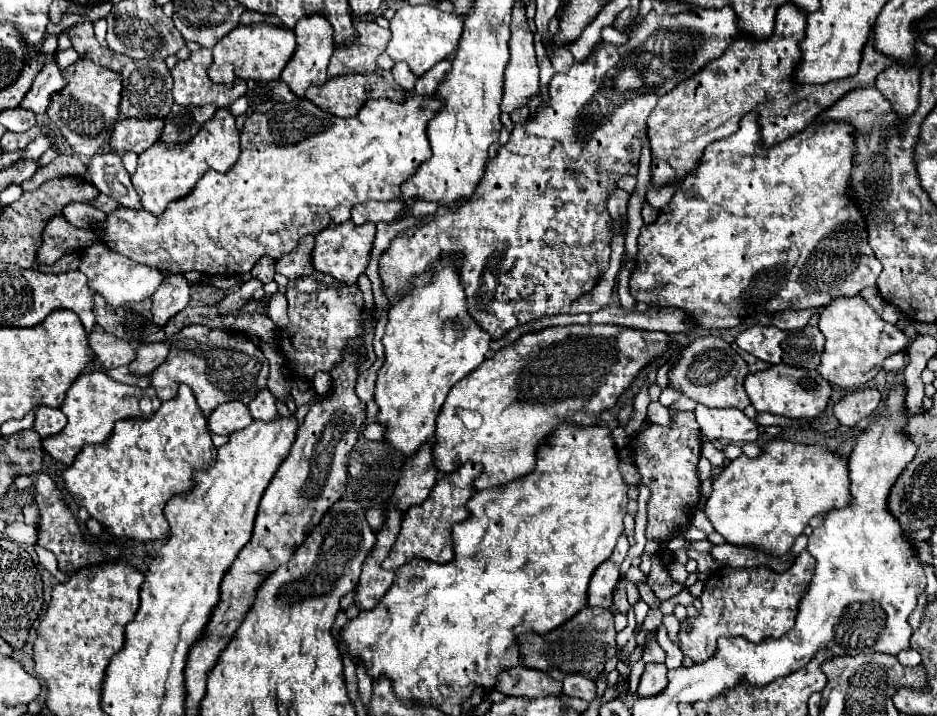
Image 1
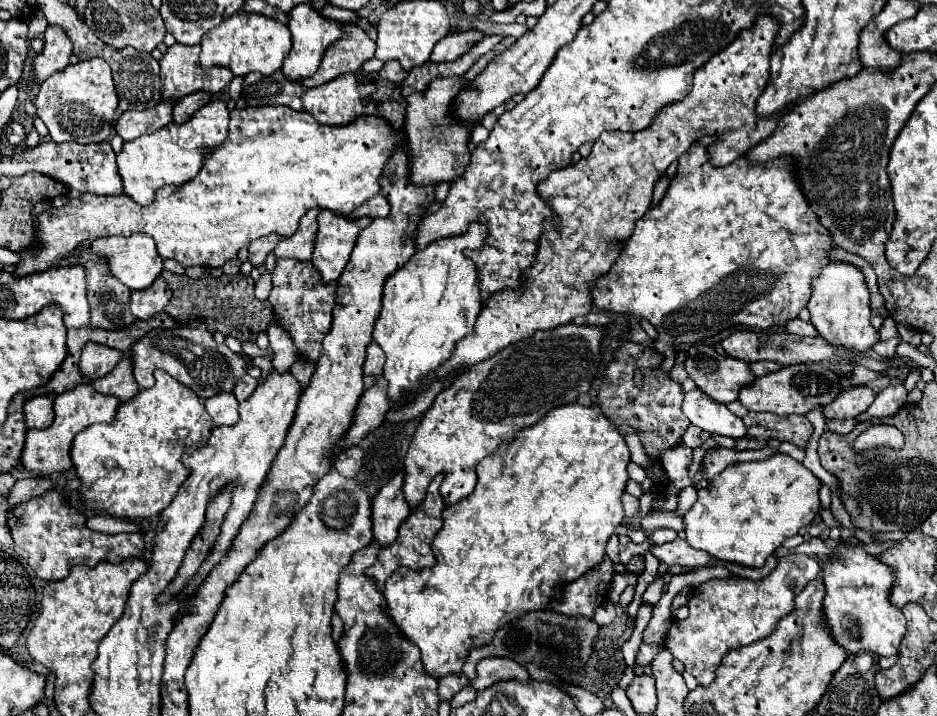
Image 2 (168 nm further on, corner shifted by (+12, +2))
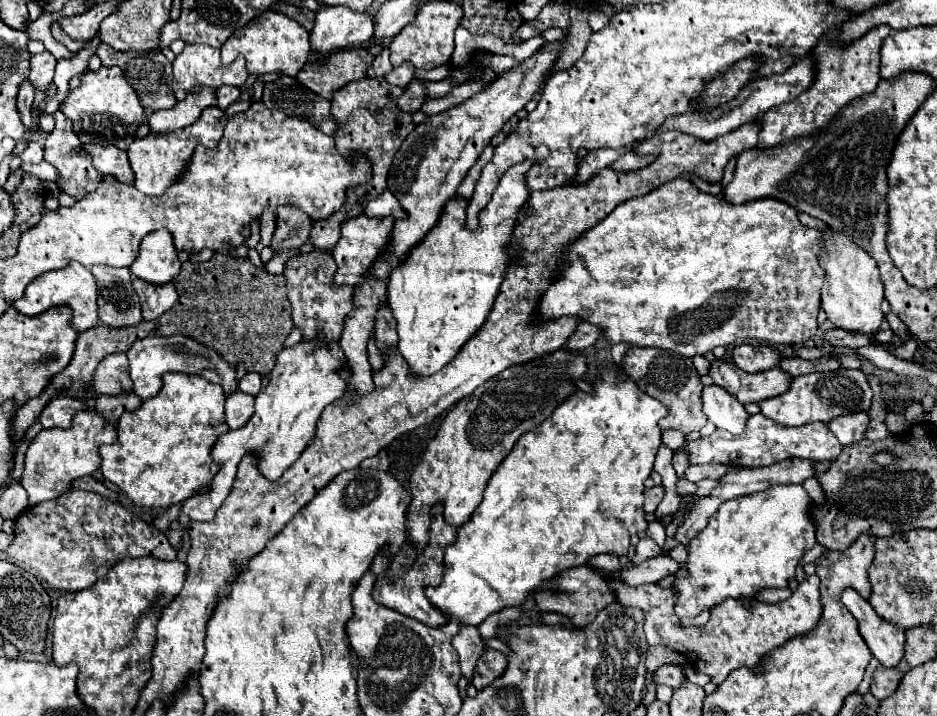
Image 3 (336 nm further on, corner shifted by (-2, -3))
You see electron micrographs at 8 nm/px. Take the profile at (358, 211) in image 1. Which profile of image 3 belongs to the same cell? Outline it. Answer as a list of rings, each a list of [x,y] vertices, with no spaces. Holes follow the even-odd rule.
[[[386,189],[382,195],[372,199],[368,207],[364,209],[364,215],[368,217],[394,217],[394,219],[404,219],[406,211],[400,207],[398,199]]]

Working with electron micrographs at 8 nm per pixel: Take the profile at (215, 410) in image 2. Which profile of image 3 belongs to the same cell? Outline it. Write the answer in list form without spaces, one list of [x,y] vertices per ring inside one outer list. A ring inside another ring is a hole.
[[[242,391],[230,393],[226,397],[226,423],[230,429],[240,429],[248,423],[254,413],[254,397]]]

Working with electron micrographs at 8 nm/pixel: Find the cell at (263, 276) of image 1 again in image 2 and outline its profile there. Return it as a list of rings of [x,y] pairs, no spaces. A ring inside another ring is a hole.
[[[270,234],[270,236],[264,236],[264,238],[258,238],[254,240],[248,250],[250,250],[250,256],[248,260],[252,262],[252,266],[258,266],[258,264],[264,264],[266,260],[266,254],[272,252],[276,248],[276,244],[280,242],[280,236],[278,234]]]

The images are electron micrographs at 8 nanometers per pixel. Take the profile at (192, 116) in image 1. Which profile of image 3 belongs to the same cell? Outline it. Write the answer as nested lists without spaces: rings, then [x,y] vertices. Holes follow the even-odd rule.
[[[224,85],[224,87],[216,89],[216,107],[226,109],[226,107],[228,107],[228,105],[232,105],[238,97],[240,97],[240,89],[238,89],[238,87]]]

